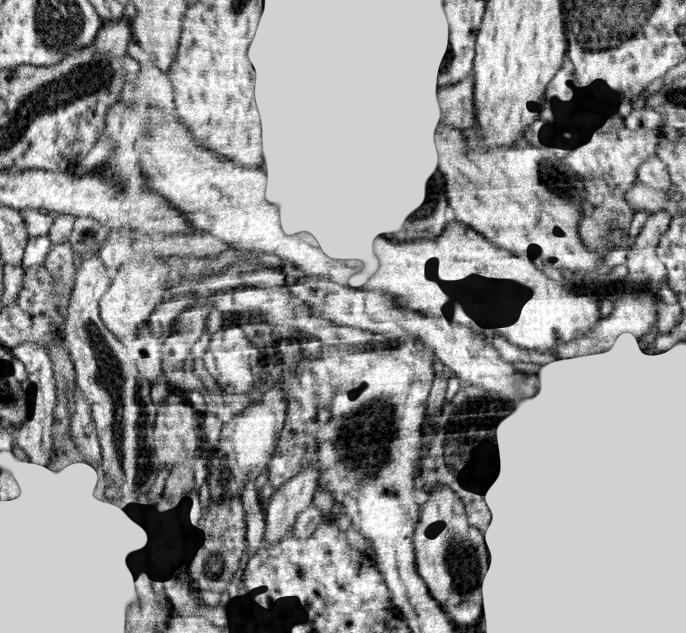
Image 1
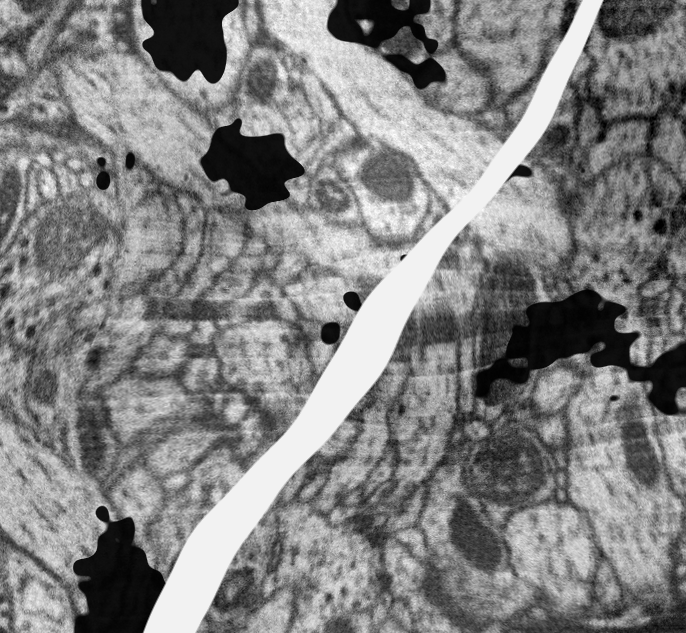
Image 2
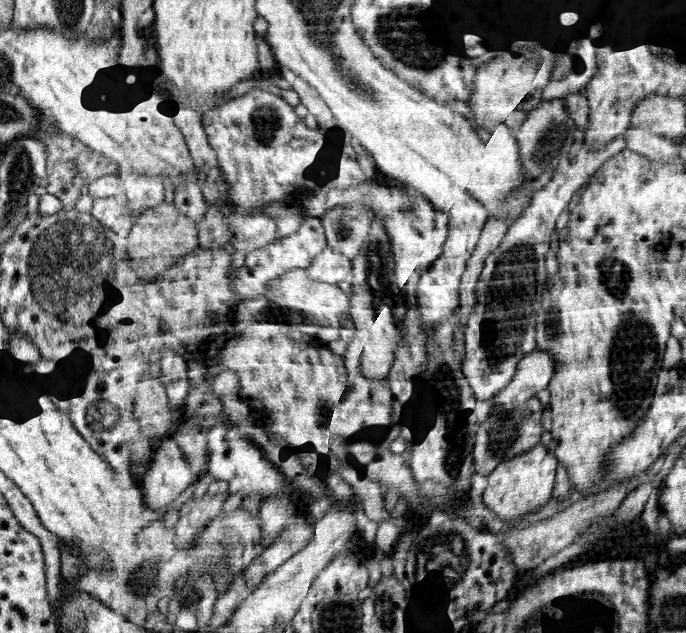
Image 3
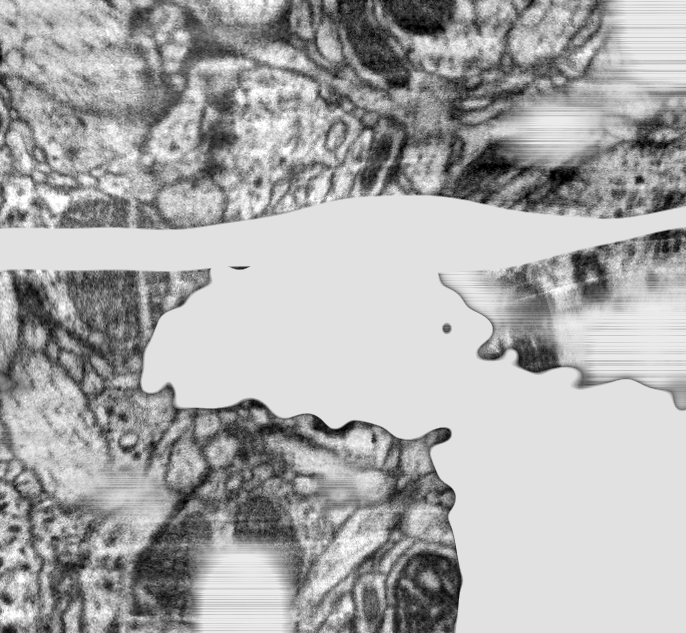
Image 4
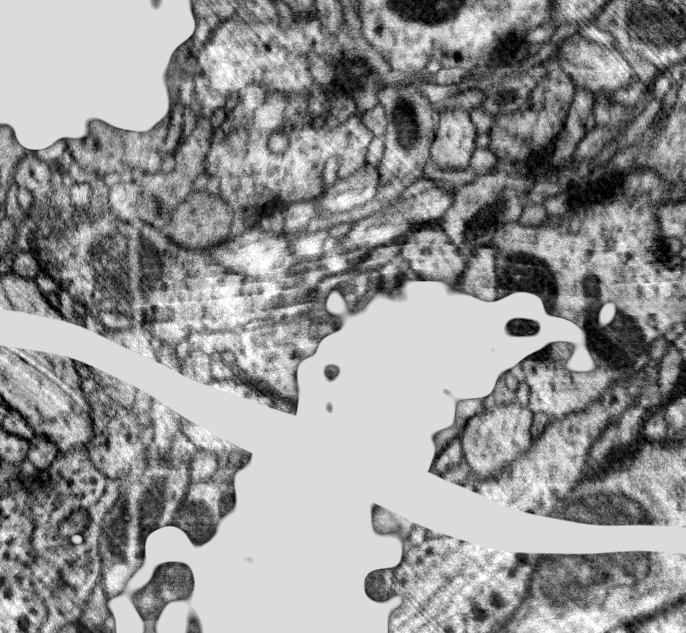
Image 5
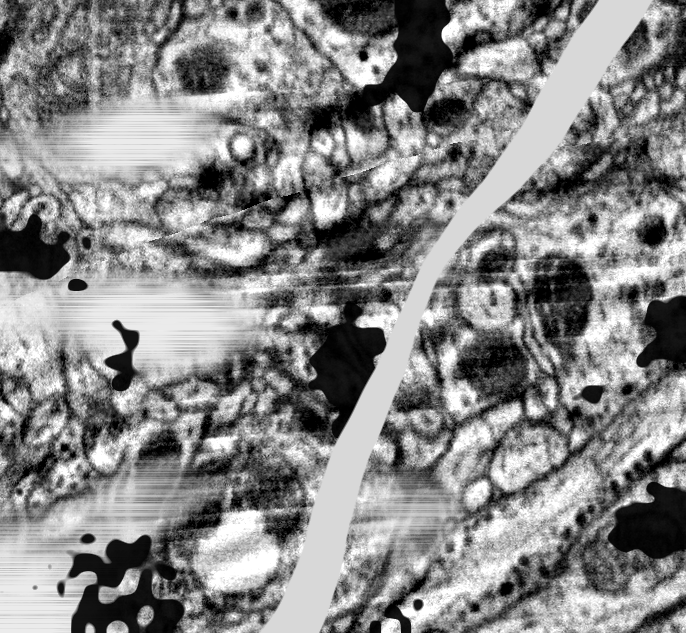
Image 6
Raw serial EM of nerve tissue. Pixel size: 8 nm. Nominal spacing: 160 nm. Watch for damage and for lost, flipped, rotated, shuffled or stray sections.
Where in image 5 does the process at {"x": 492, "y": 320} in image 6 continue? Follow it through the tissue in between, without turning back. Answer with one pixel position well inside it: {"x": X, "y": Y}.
{"x": 435, "y": 256}

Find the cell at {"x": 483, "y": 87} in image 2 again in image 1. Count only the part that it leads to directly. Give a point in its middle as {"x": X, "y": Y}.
{"x": 457, "y": 106}

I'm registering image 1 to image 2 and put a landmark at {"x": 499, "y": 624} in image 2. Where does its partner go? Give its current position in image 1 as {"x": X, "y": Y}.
{"x": 476, "y": 619}

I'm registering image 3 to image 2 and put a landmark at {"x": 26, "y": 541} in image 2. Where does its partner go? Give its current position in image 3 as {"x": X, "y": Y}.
{"x": 54, "y": 545}

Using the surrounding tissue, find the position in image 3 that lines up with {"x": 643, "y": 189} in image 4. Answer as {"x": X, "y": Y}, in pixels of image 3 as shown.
{"x": 651, "y": 203}

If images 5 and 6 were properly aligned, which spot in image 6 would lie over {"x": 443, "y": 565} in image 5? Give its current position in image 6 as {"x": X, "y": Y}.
{"x": 485, "y": 536}

